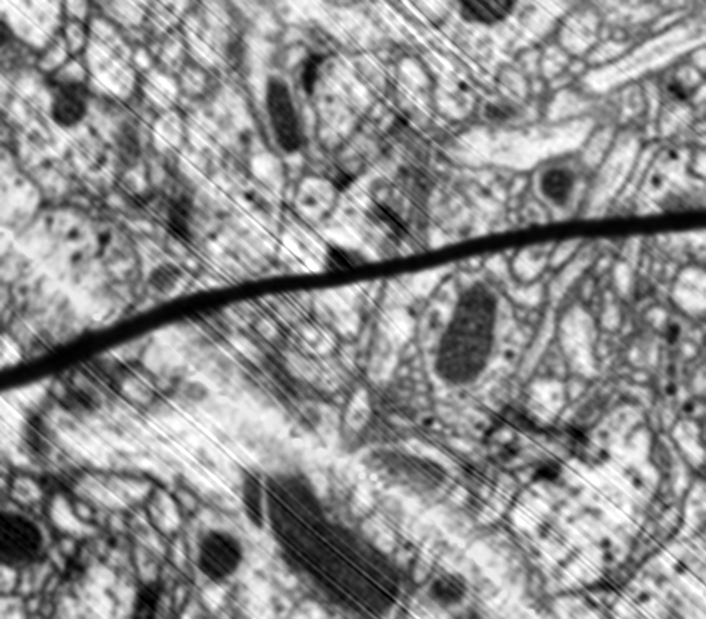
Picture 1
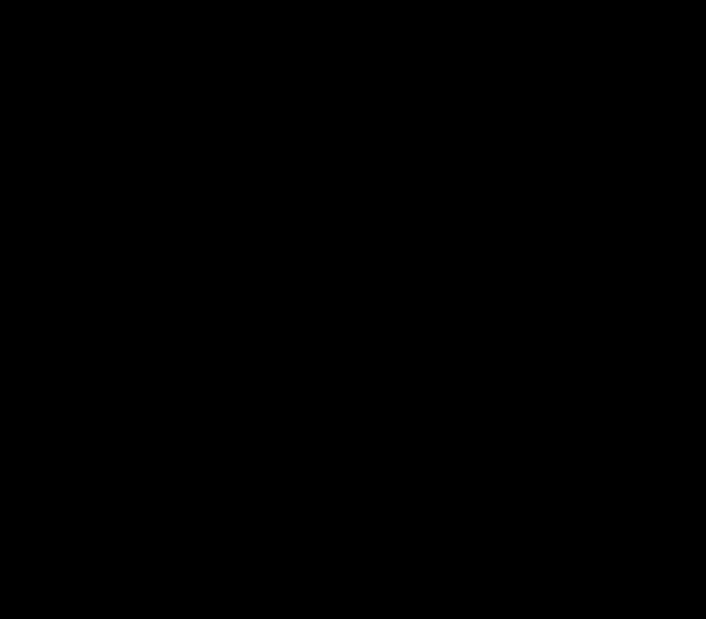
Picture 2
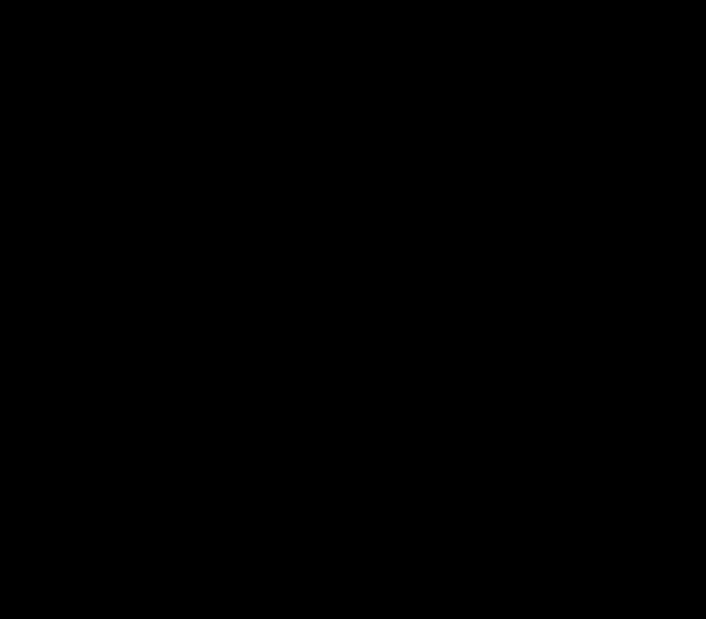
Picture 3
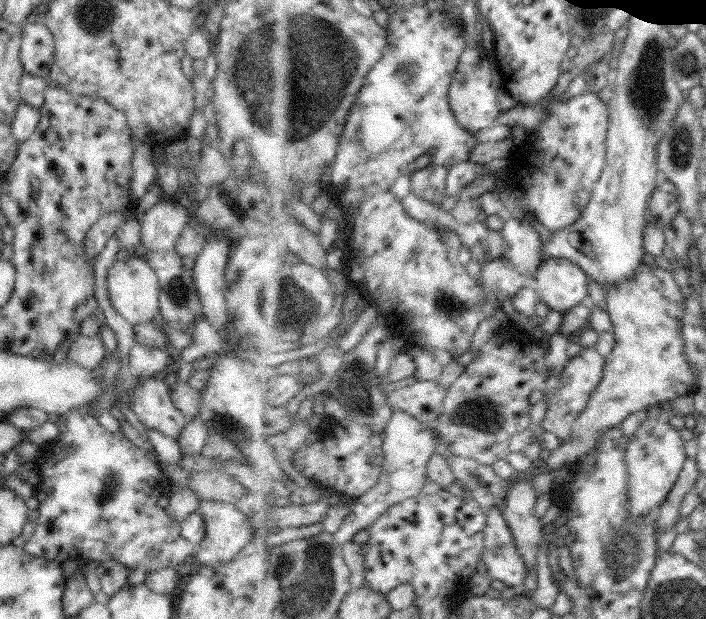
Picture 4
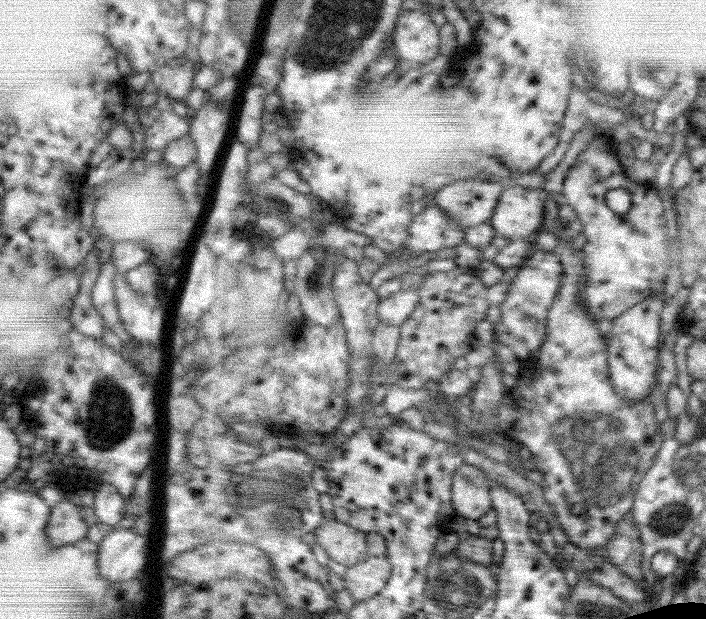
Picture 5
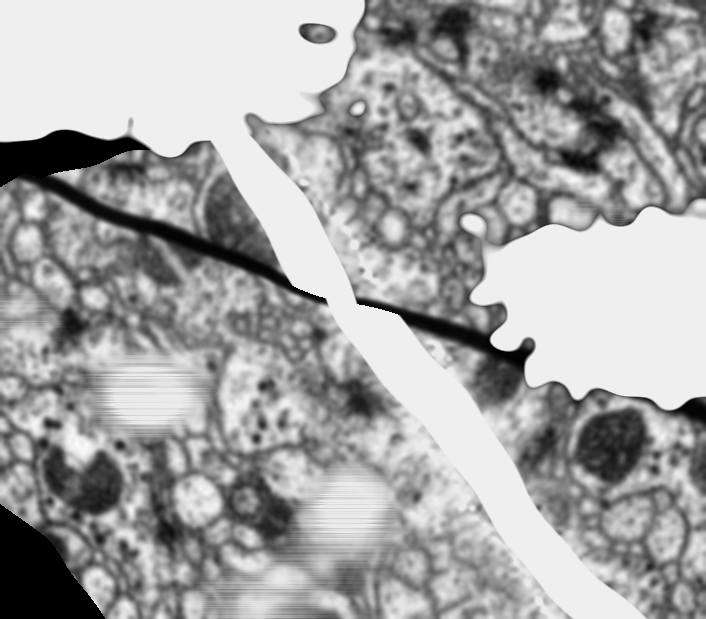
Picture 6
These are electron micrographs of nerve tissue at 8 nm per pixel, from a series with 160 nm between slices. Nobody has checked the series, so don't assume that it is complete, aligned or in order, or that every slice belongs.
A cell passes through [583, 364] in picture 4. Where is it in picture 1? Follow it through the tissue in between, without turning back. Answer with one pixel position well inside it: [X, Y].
[547, 398]

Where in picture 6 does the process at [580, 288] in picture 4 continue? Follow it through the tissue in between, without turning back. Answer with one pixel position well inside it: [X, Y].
[520, 202]

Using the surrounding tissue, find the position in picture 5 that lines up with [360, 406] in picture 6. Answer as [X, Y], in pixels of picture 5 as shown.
[268, 249]

